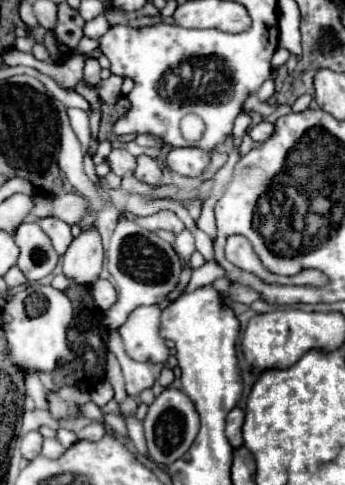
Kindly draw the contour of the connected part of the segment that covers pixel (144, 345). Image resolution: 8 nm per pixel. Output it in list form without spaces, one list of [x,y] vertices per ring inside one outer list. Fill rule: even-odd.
[[[138,307],[130,313],[128,321],[118,329],[124,342],[124,349],[128,357],[134,361],[150,361],[150,363],[166,363],[168,361],[168,347],[164,339],[158,335],[158,321],[160,321],[160,307]]]

